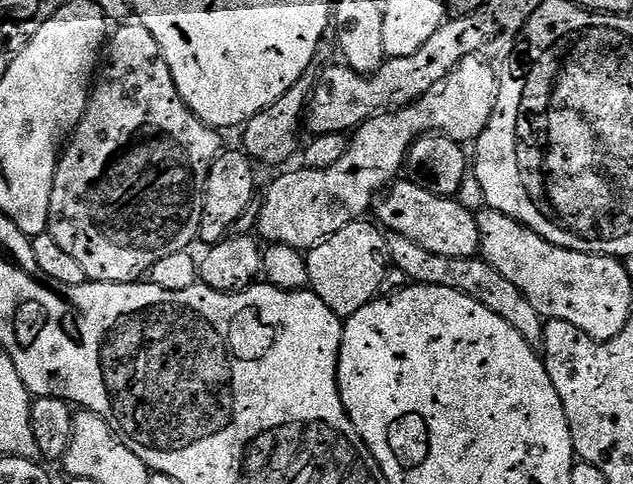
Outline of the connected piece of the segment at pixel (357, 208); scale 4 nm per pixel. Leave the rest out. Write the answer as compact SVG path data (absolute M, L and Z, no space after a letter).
M479 55L468 56L454 69L435 92L428 92L415 104L407 104L404 108L395 109L391 114L371 116L351 133L346 154L342 159L334 162L321 172L313 168L301 167L300 172L288 172L280 180L280 229L272 232L266 238L268 244L285 244L291 248L311 250L317 244L322 243L328 236L333 236L338 230L342 230L348 224L355 224L361 218L369 215L373 207L375 192L383 193L401 175L408 158L408 149L414 141L432 133L449 136L457 142L475 142L486 130L486 126L492 117L492 111L496 105L497 73L492 73L488 64L480 64Z

